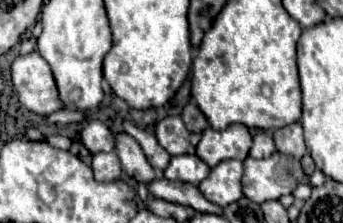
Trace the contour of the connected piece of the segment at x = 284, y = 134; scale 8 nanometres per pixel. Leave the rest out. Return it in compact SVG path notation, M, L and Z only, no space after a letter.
M292 123L292 125L286 125L282 129L276 129L274 143L276 143L276 149L280 153L292 155L296 159L302 159L302 155L306 155L306 145L304 145L300 123Z

